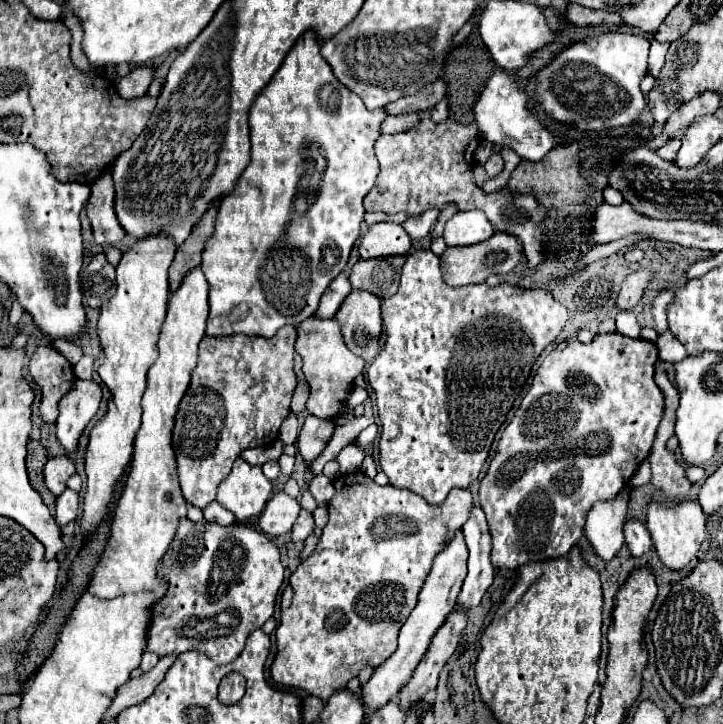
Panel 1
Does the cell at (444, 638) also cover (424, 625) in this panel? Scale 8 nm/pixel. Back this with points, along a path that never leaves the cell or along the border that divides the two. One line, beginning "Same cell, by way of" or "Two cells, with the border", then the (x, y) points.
Two cells, with the border (398, 698), (400, 690), (408, 683), (418, 664), (422, 661), (434, 634), (436, 634), (444, 620), (449, 616), (449, 611), (452, 611), (457, 605)

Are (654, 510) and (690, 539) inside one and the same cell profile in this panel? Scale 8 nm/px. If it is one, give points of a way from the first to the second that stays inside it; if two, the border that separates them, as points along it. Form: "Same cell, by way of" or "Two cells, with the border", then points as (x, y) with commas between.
Same cell, by way of (678, 537)

